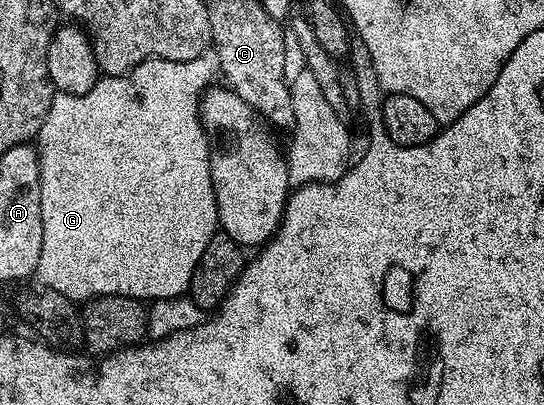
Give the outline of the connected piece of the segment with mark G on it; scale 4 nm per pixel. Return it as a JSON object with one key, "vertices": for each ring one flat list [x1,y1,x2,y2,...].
{"vertices":[[208,50,208,51,205,51,205,52,203,52,203,53,201,53,201,55,200,55,200,56,198,56,198,57,197,57,197,58,193,58,193,59,192,59,192,60,186,60,186,61,185,61,185,62,173,62,173,61,172,61,172,60,146,60,146,61,145,61,145,62,141,62,141,63,140,63,140,64,139,64,139,65,138,65,138,66,137,66,137,67,136,67,136,68,135,68,135,69,134,69,134,70,132,70,132,72,127,72,127,73,126,73,126,74,125,74,125,75,123,75,123,76,103,76,103,77,102,77,102,78,100,78,100,80,98,80,98,81,97,81,97,83,95,83,95,85,94,85,94,86,93,86,93,90,89,90,89,94,85,94,85,95,84,95,84,96,74,96,74,95,73,95,73,94,69,94,69,93,68,93,68,92,61,92,61,91,56,91,56,92,55,92,55,93,54,93,54,95,52,95,52,98,51,98,51,105,50,105,50,106,49,106,49,114,45,114,45,122,44,122,44,123,43,123,43,125,42,125,42,126,41,126,41,130,40,130,40,131,39,131,39,134,38,134,38,137,37,137,37,147,38,147,38,150,39,150,39,169,40,169,40,170,41,170,41,226,42,226,42,238,41,238,41,256,40,256,40,258,39,258,39,259,38,259,38,264,37,264,37,266,36,266,36,267,35,267,35,278,36,278,36,281,38,281,38,280,39,280,39,281,40,281,40,282,41,282,41,283,42,283,42,284,40,284,40,285,41,285,41,286,42,286,42,287,43,287,43,288,44,288,44,289,47,289,47,290,50,290,50,291,52,291,52,292,56,292,56,293,57,293,57,294,61,294,61,295,62,295,62,296,64,296,64,297,65,297,65,298,69,298,69,299,70,299,70,300,71,300,71,301,73,301,73,302,80,302,80,301,79,301,79,300,83,300,83,301,82,301,82,302,90,302,90,301,92,301,92,300,94,300,94,299,95,299,95,297,97,297,97,296,128,296,128,297,129,297,129,298,133,298,133,299,134,299,134,300,142,300,142,301,144,301,144,302,150,302,150,301,153,301,153,300,168,300,168,299,169,299,169,298,177,298,177,297,178,297,178,296,181,296,181,295,184,295,184,293,186,293,186,292,187,292,187,291,188,291,188,289,190,289,190,286,191,286,191,279,192,279,192,278,193,278,193,270,197,270,197,262,201,262,201,254,205,254,205,246,209,246,209,238,213,238,213,237,214,237,214,236,215,236,215,233,216,233,216,232,218,232,218,231,220,231,220,227,219,227,219,215,218,215,218,214,217,214,217,206,216,206,216,205,215,205,215,195,214,195,214,194,213,194,213,178,212,178,212,177,211,177,211,148,210,148,210,147,209,147,209,145,208,145,208,144,207,144,207,135,206,135,206,134,205,134,205,130,204,130,204,129,203,129,203,124,202,124,202,122,201,122,201,121,200,121,200,120,199,120,199,102,200,102,200,99,201,99,201,97,202,97,202,95,203,95,203,93,204,93,204,92,206,92,206,91,207,91,207,89,208,89,208,88,210,88,210,87,212,87,212,85,214,85,214,84,215,84,215,83,216,83,216,80,217,80,217,77,218,77,218,76,219,76,219,75,220,75,220,71,219,71,219,58,218,58,218,56,216,56,216,55,215,55,215,53,214,53,214,51,211,51,211,50]]}

